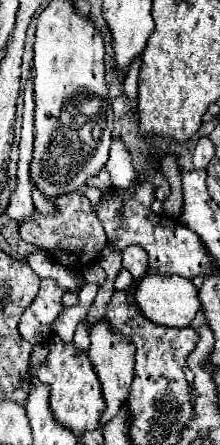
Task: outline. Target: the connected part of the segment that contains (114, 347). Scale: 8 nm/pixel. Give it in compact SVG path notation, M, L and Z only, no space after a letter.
M97 321L89 333L91 337L91 347L89 347L89 361L93 363L93 369L97 373L97 379L101 383L103 389L103 397L107 403L105 413L99 419L99 427L105 427L123 407L125 399L129 397L129 389L135 377L133 371L133 363L135 363L135 347L131 343L127 343L127 339L123 335L117 335L113 331L109 331L105 321Z

